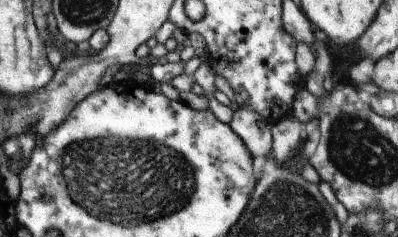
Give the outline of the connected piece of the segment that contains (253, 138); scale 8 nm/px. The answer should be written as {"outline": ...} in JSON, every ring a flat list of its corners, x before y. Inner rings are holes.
{"outline":[[241,105,232,114,231,122,228,123,231,131,235,133,249,151,251,158,266,157,271,151,271,124,261,119,251,107]]}

